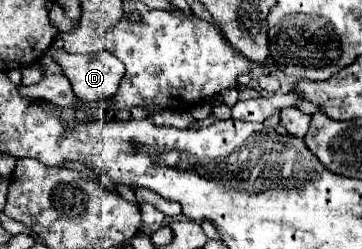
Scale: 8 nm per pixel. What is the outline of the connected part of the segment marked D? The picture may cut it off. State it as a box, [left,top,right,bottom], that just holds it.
[47,47,125,103]

